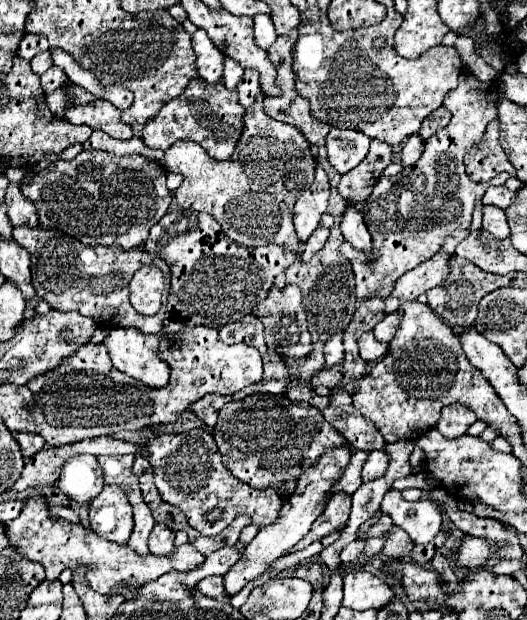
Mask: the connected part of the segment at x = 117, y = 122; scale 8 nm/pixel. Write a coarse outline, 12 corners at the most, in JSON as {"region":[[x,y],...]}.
{"region":[[105,100],[67,106],[65,120],[117,140],[133,136],[119,108]]}

